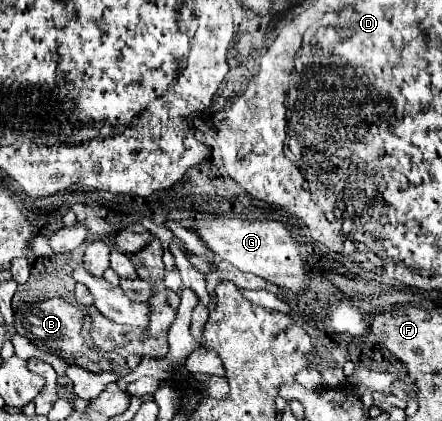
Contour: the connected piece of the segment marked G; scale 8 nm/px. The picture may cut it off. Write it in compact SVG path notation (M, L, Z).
M217 217L201 225L197 229L197 235L205 241L209 251L229 261L239 271L259 275L265 281L277 287L287 287L293 293L299 293L307 287L309 277L303 269L303 259L299 255L299 249L287 226L279 221L269 221L269 219L267 221L241 221L241 219Z

